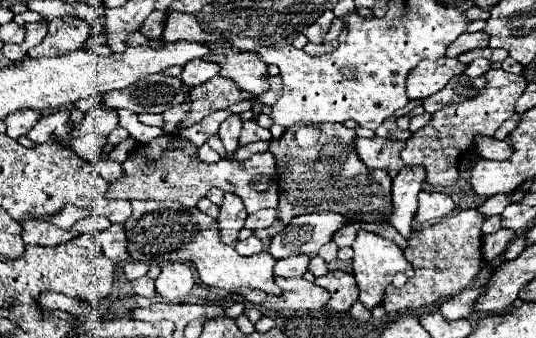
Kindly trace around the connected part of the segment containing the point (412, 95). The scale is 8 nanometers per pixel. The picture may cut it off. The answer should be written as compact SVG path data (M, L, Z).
M457 59L441 61L421 61L407 75L407 97L409 99L427 99L433 93L441 91L453 75L465 71L465 65Z

